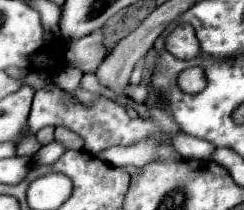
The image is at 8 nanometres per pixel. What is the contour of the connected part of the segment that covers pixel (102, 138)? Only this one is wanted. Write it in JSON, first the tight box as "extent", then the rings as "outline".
{"extent":[25,83,179,155],"outline":[[[49,83],[43,89],[39,89],[35,93],[35,97],[33,97],[33,105],[31,105],[31,113],[29,113],[25,135],[35,135],[39,129],[43,129],[47,125],[51,125],[51,127],[65,125],[67,129],[71,129],[73,133],[77,133],[85,141],[85,149],[89,153],[93,153],[93,155],[103,151],[103,147],[131,145],[131,143],[135,143],[135,141],[139,141],[139,139],[143,139],[147,135],[157,135],[161,141],[171,143],[169,133],[179,131],[179,127],[173,121],[173,117],[167,111],[159,109],[159,107],[151,107],[149,113],[151,113],[151,119],[139,119],[139,117],[137,119],[129,119],[127,111],[121,105],[117,105],[117,103],[105,99],[105,97],[95,101],[93,107],[83,107],[79,101],[67,99],[65,93],[57,85]]]}

